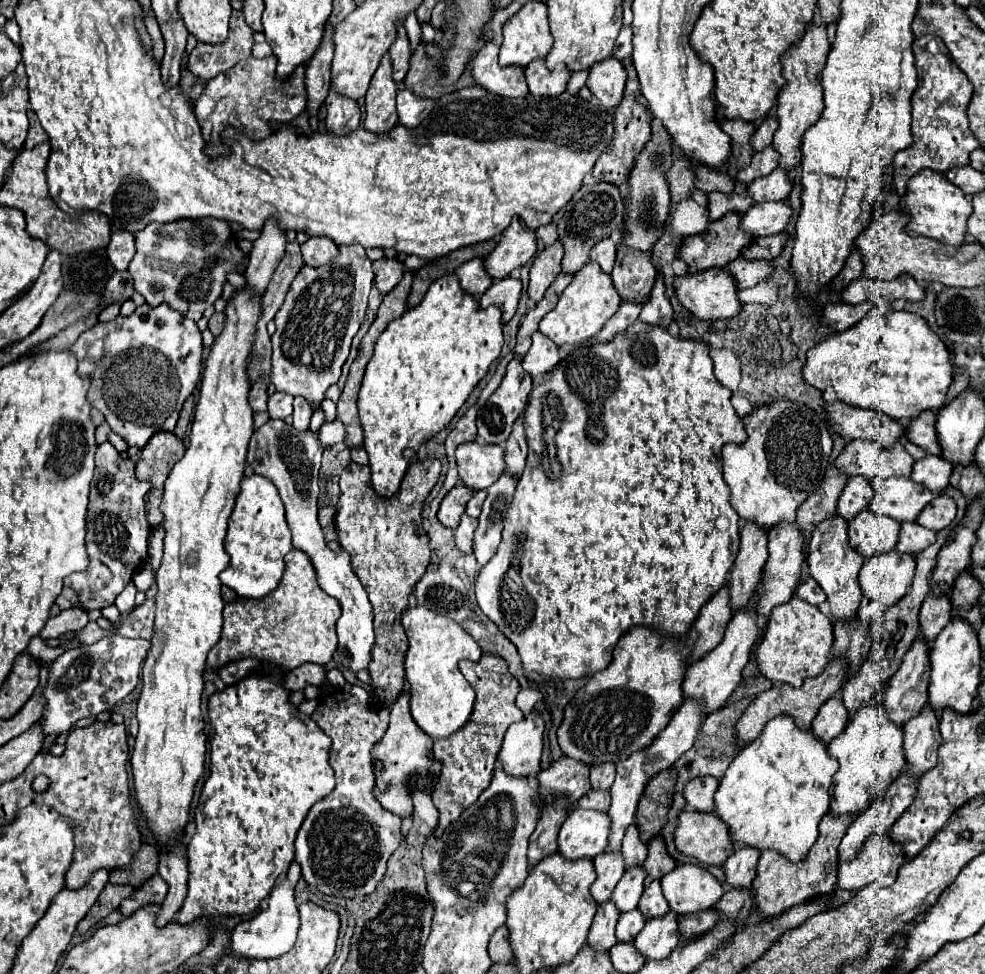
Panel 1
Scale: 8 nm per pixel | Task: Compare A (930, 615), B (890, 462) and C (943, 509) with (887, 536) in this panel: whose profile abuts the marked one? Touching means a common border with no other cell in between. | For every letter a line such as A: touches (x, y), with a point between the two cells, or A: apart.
A: apart
B: apart
C: apart

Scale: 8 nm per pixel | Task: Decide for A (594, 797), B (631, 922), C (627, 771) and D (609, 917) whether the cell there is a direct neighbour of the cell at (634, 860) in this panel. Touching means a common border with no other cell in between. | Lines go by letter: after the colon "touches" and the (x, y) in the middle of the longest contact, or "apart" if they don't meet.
A: apart
B: apart
C: touches (624, 836)
D: apart

